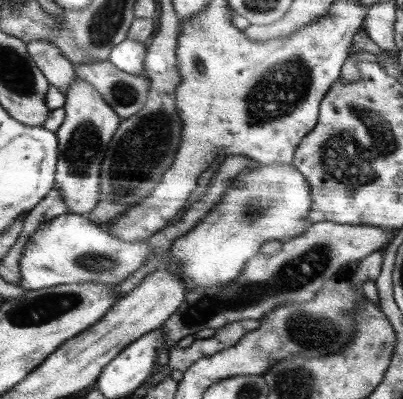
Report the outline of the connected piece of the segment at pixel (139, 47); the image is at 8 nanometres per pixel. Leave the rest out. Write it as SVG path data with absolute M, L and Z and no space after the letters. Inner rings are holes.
M126 38L112 48L108 61L128 74L142 75L145 70L146 51L147 48L143 42Z

